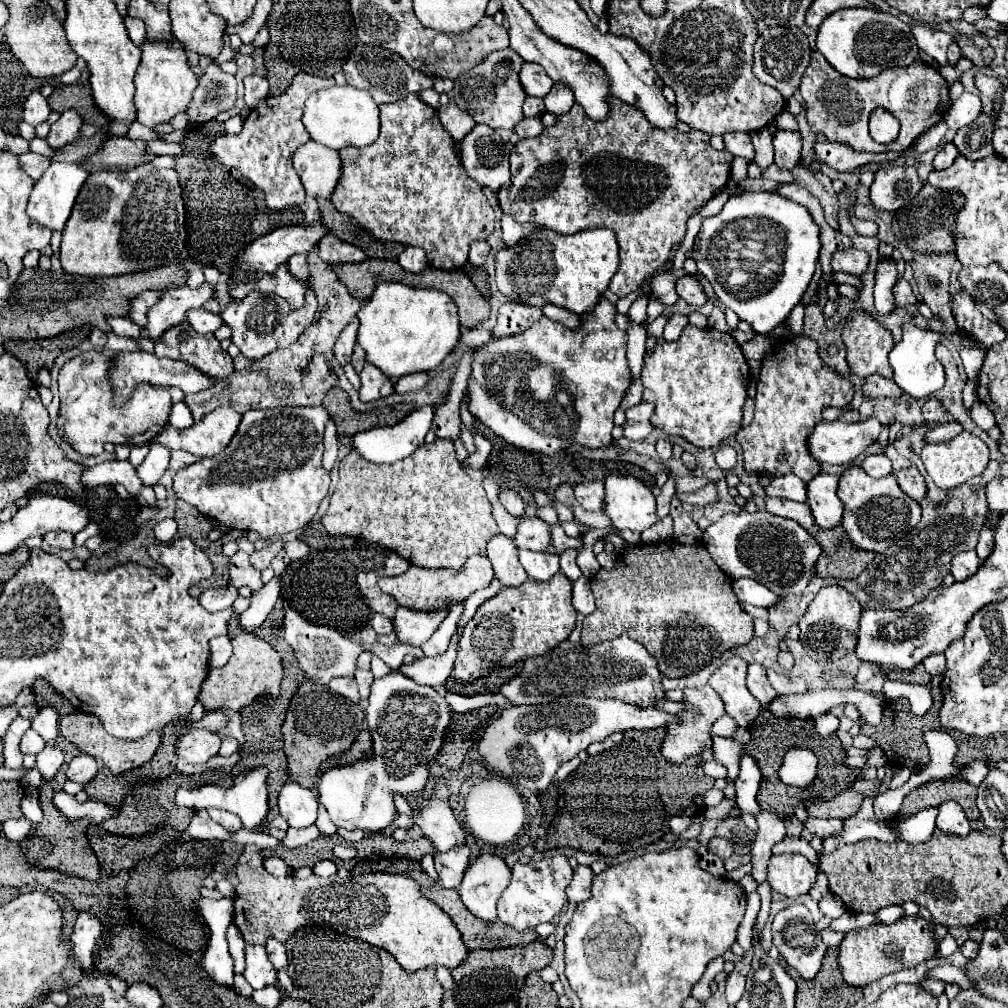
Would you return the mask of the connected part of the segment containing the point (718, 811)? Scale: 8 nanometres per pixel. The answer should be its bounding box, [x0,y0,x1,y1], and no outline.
[704,794,736,819]

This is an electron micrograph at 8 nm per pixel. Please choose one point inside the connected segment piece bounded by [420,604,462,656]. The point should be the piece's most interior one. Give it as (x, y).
(438, 642)

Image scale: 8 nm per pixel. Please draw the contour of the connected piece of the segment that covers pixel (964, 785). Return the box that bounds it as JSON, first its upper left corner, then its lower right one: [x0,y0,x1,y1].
[900,780,978,820]

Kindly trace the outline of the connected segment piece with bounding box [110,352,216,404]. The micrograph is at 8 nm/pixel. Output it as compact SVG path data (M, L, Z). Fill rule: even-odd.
M132 352L132 354L120 354L116 358L112 358L112 384L114 384L114 404L122 404L124 400L128 400L128 396L132 394L132 388L140 382L150 382L152 386L178 386L180 390L188 392L202 392L208 390L216 384L216 378L202 374L198 368L182 362L182 360L172 360L172 358L158 358L156 354L150 352Z

